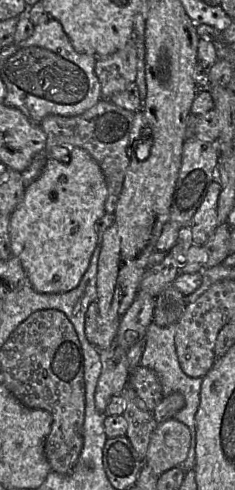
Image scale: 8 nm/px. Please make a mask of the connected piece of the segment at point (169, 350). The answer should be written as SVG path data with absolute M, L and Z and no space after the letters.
M151 322L147 328L145 335L144 351L140 360L140 365L153 370L162 386L163 396L167 397L172 393L181 393L185 397L185 406L174 416L174 419L184 423L190 430L191 443L186 460L182 464L185 473L193 470L195 466L195 451L196 451L196 424L195 416L200 405L200 391L203 378L192 378L187 376L181 369L177 357L175 347L175 334L177 331L177 323L173 323L166 327L160 327Z

